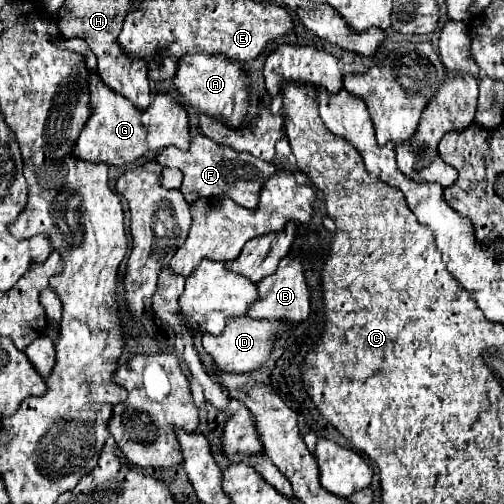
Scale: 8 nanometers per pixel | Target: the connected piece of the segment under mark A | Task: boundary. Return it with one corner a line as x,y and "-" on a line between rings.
187,55
179,59
177,73
173,77
175,89
181,95
183,101
199,109
201,113
224,121
234,129
241,127
241,121
247,113
249,101
247,101
247,91
249,91
249,79
241,71
241,65
225,59
225,57
211,57
211,55

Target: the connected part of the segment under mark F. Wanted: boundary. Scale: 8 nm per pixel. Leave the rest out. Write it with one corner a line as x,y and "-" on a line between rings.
197,135
189,149
177,149
177,147
167,147
155,157
157,165
161,167
177,167
183,173
183,185
181,193
187,199
187,203
195,203
199,197
211,199
211,197
229,197
235,203
255,209
259,203
259,191
263,183
275,173
275,165
267,163
263,159
257,159
249,153
239,153
231,147
217,145
209,141
205,135

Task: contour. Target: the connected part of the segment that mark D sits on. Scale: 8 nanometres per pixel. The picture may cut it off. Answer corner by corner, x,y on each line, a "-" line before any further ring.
231,317
231,321
227,321
227,327
221,335
215,337
203,333
203,349
215,361
215,367
223,369
223,373
249,373
253,369
259,369
263,361
269,357
275,337
277,337
277,325
273,321

